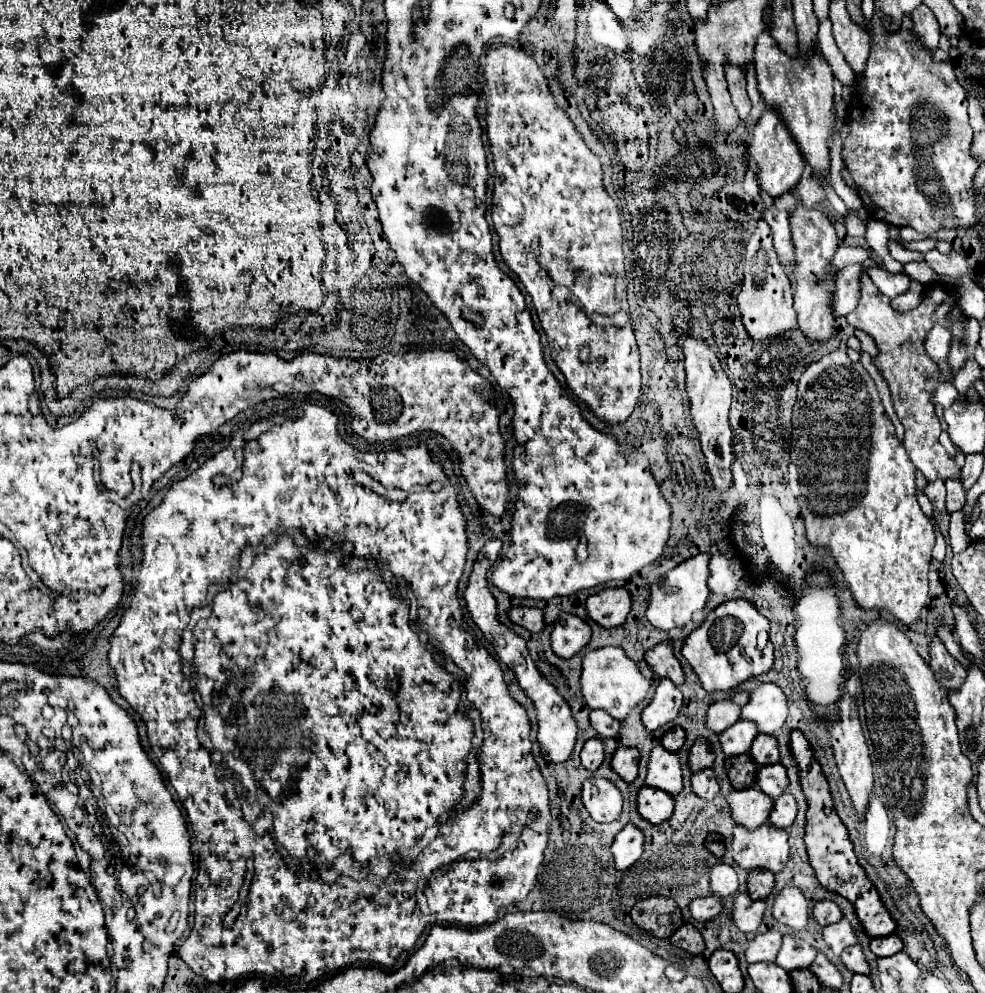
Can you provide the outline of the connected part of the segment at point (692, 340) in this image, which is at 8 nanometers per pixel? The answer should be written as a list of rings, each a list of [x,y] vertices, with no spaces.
[[[690,334],[684,340],[682,346],[684,352],[684,368],[686,368],[686,392],[690,398],[690,412],[694,426],[700,434],[702,452],[706,456],[706,464],[712,476],[712,482],[718,490],[726,490],[732,482],[732,428],[728,424],[728,410],[732,400],[732,384],[728,380],[728,374],[724,372],[718,356],[712,352],[712,348],[698,336]]]

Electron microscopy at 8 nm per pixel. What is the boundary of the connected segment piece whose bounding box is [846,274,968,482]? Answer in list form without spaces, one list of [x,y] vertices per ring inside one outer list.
[[[868,274],[862,276],[860,284],[862,284],[860,302],[858,302],[856,310],[850,312],[846,318],[854,328],[860,328],[866,334],[870,334],[878,344],[878,356],[872,358],[872,364],[878,368],[878,372],[884,376],[884,380],[890,386],[896,416],[902,422],[902,426],[906,428],[904,448],[906,448],[908,456],[912,458],[914,466],[926,476],[928,482],[934,482],[938,478],[944,482],[950,478],[960,480],[960,468],[956,466],[954,458],[944,450],[944,446],[938,440],[942,426],[934,414],[934,404],[932,404],[932,398],[934,398],[938,386],[944,384],[946,378],[942,376],[938,364],[926,354],[926,346],[924,346],[924,340],[926,340],[928,332],[932,330],[932,326],[942,324],[952,334],[950,354],[948,354],[950,372],[958,374],[962,370],[962,366],[968,362],[968,352],[966,352],[966,346],[962,342],[964,330],[968,324],[968,316],[962,314],[960,320],[952,320],[952,316],[950,316],[952,310],[958,306],[956,304],[958,302],[956,290],[950,288],[950,284],[932,282],[924,290],[924,298],[922,298],[918,308],[914,308],[910,312],[896,312],[890,306],[890,298],[884,296],[874,286],[874,282],[870,280]]]

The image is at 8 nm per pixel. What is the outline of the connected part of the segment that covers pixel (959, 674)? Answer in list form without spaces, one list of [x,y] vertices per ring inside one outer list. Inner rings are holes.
[[[932,636],[930,642],[930,668],[948,690],[956,690],[964,682],[964,666],[950,656],[938,636]]]

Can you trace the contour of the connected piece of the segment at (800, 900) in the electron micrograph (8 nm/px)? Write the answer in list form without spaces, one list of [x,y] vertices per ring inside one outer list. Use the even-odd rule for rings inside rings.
[[[784,888],[774,900],[772,914],[778,922],[790,926],[792,930],[804,928],[810,920],[810,908],[804,892],[800,892],[800,888]]]

